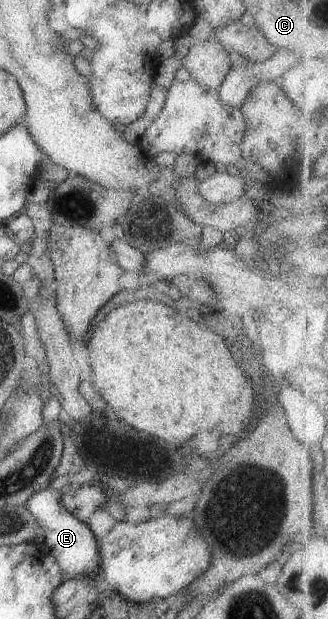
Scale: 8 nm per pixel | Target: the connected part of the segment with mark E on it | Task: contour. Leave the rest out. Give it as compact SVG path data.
M49 486L32 493L25 502L25 507L37 520L41 535L44 537L43 548L51 554L60 567L64 579L80 578L85 574L97 573L100 566L97 564L98 543L89 530L87 524L81 523L61 503L62 494L59 490Z

